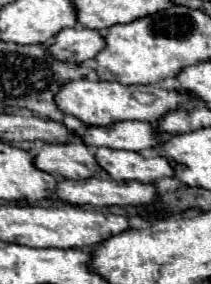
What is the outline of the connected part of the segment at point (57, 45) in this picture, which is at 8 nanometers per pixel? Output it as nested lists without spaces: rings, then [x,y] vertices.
[[[76,26],[66,28],[56,36],[54,44],[50,44],[50,52],[56,60],[86,62],[92,60],[102,46],[106,46],[106,42],[102,42],[102,34],[98,30]]]

